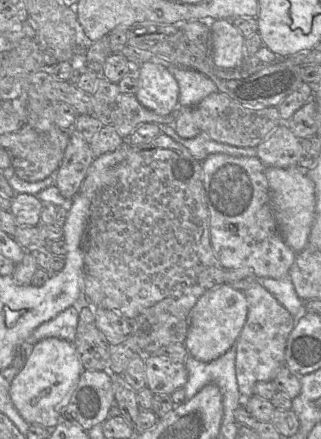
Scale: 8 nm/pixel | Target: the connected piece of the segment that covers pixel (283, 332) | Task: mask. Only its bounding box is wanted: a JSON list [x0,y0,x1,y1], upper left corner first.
[226,282,295,399]

